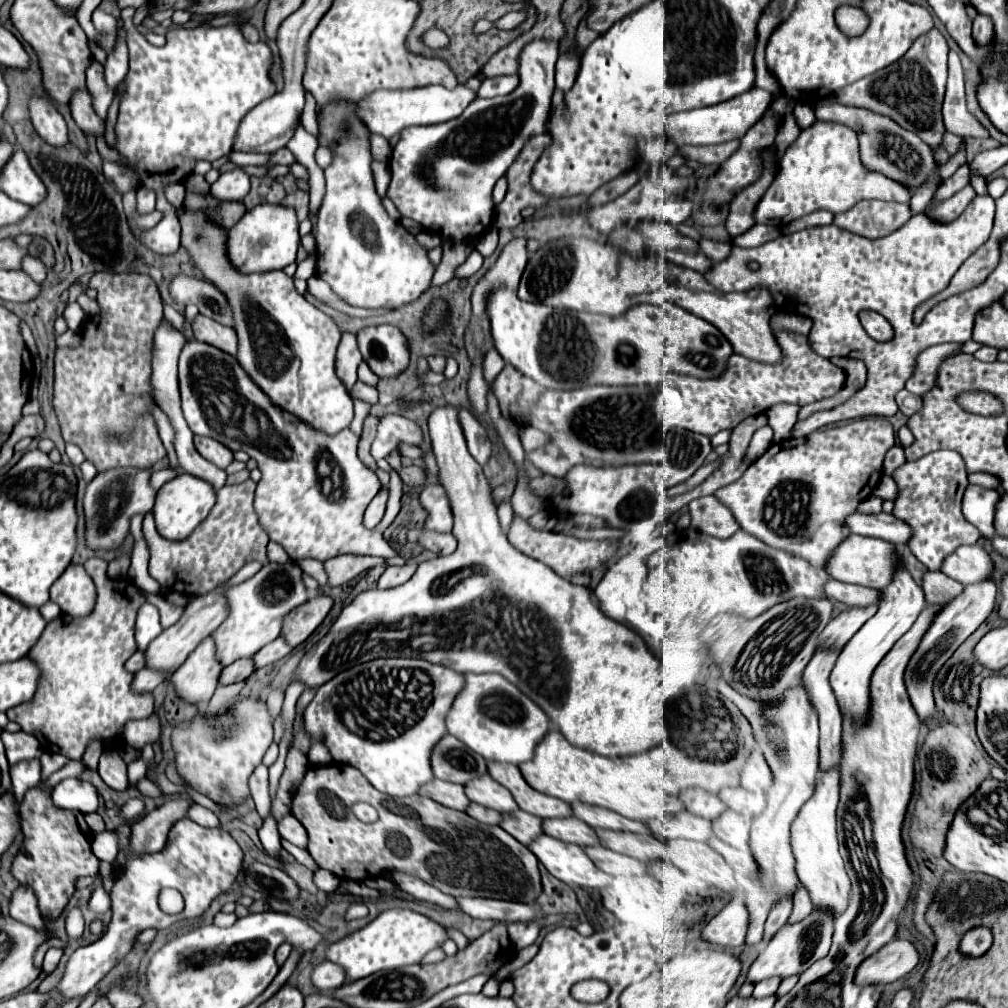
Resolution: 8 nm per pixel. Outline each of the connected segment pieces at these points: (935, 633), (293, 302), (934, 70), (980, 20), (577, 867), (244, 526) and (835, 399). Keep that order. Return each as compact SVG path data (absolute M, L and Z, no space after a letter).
M985 581L979 585L967 585L959 597L955 597L951 603L947 603L939 609L939 613L935 615L927 633L923 635L917 651L913 653L913 657L909 659L909 665L905 669L905 687L909 693L911 705L917 711L921 721L933 717L933 713L935 713L935 697L933 697L935 675L947 663L947 659L951 659L951 655L957 651L957 647L973 631L977 631L979 625L985 623L987 617L995 611L995 595L997 595L997 585L993 581Z
M187 207L179 209L179 223L181 223L181 245L191 255L195 267L211 281L229 301L233 309L233 329L239 337L239 353L237 361L249 373L249 377L265 389L275 405L287 409L289 413L297 415L301 421L313 425L315 429L327 433L339 433L341 429L349 427L353 419L353 401L347 395L343 383L335 375L335 351L341 339L341 333L331 317L321 313L317 307L305 301L295 287L293 279L287 277L283 271L267 271L267 273L239 273L239 269L229 261L227 253L227 239L229 231L221 229L215 221L205 217L203 209L197 213L189 213Z
M931 29L929 33L921 35L899 61L839 89L831 97L831 101L865 107L875 113L891 117L907 131L917 133L927 145L931 145L937 161L945 163L951 155L943 151L939 145L945 133L943 119L941 119L941 103L945 95L945 85L947 85L947 53L949 53L949 47L945 37L937 29Z
M977 13L977 17L973 19L973 37L979 45L993 39L993 21L991 21L989 15Z
M543 835L537 837L529 849L553 877L567 885L577 885L583 889L603 889L611 885L611 875L601 873L601 869L593 865L589 855L579 845L563 843L555 837Z
M247 479L239 485L225 485L217 491L217 503L209 517L197 527L197 531L183 541L163 539L155 529L155 519L151 513L143 519L143 535L149 545L149 575L169 591L183 593L187 597L203 595L217 587L219 583L231 579L245 563L259 559L265 561L265 547L269 537L259 523L253 509L253 495L257 483Z
M833 357L831 361L833 361L835 365L839 365L841 369L845 369L845 373L847 373L847 383L845 383L845 387L843 387L837 395L833 395L833 397L829 397L829 399L821 399L821 401L817 401L817 403L811 403L811 405L801 407L799 417L797 417L799 421L807 419L809 415L813 415L813 413L817 413L817 411L825 411L825 409L833 409L833 407L837 407L837 405L843 405L849 397L853 397L853 395L865 385L867 368L863 361L851 359L851 357Z

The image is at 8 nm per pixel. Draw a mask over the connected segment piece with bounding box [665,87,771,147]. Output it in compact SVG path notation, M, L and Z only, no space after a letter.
M749 89L747 93L733 97L729 101L711 105L711 107L699 107L699 109L691 109L691 111L681 111L681 113L673 113L667 117L667 125L665 125L665 137L669 141L673 141L677 147L681 145L717 145L717 143L725 143L737 137L743 137L747 133L749 127L753 127L763 111L771 105L771 93L763 91L763 89Z

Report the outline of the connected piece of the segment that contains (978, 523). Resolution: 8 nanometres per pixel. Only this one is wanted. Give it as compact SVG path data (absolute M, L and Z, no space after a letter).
M969 485L965 489L963 495L963 515L967 521L971 521L979 533L985 539L993 539L995 531L993 531L993 517L997 511L997 499L999 499L999 491L993 489L985 489L979 485Z

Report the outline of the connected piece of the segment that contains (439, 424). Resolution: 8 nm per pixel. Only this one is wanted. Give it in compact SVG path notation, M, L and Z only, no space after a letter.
M443 405L443 407L437 407L431 417L429 417L429 435L431 435L431 443L433 443L433 451L435 451L435 457L437 457L437 465L439 465L439 483L445 487L447 495L449 495L449 501L451 501L451 509L453 509L453 517L455 517L455 525L453 525L453 535L457 537L457 549L455 553L447 555L447 557L435 557L435 559L429 559L429 561L423 561L419 563L415 575L399 585L399 587L393 587L393 589L385 589L385 591L379 591L379 589L371 589L371 591L365 591L365 593L359 593L343 611L341 615L337 617L337 621L333 623L333 627L329 629L329 633L313 645L313 649L309 649L303 659L299 661L299 665L295 667L293 671L293 677L291 681L301 681L305 687L309 689L317 689L321 685L325 685L325 681L333 679L337 673L345 671L347 667L353 667L353 665L361 665L365 661L371 661L371 659L379 659L379 657L421 657L425 661L431 661L431 663L439 663L439 665L445 665L457 673L499 673L503 675L505 679L509 679L513 685L517 685L531 701L535 701L547 715L549 719L553 721L555 727L559 727L559 731L567 737L569 743L581 747L581 749L587 749L587 751L593 751L597 755L609 755L609 757L615 757L615 755L635 755L635 753L643 753L643 751L649 751L651 747L659 745L663 739L667 739L667 729L663 729L663 735L661 735L661 721L663 721L663 697L659 697L659 679L657 679L657 673L659 673L659 665L661 661L647 649L645 641L635 633L631 631L629 627L605 617L601 613L601 609L595 605L595 601L591 599L591 593L587 587L581 587L581 585L573 585L569 583L567 579L563 577L557 577L555 571L551 571L547 565L539 563L537 559L529 559L527 555L523 555L521 551L517 551L505 537L505 533L501 531L499 527L499 521L497 521L497 509L491 501L491 489L489 489L489 483L481 471L481 465L477 465L477 461L473 461L467 445L465 445L465 435L463 435L463 429L461 429L461 421L459 421L459 407L457 405Z

